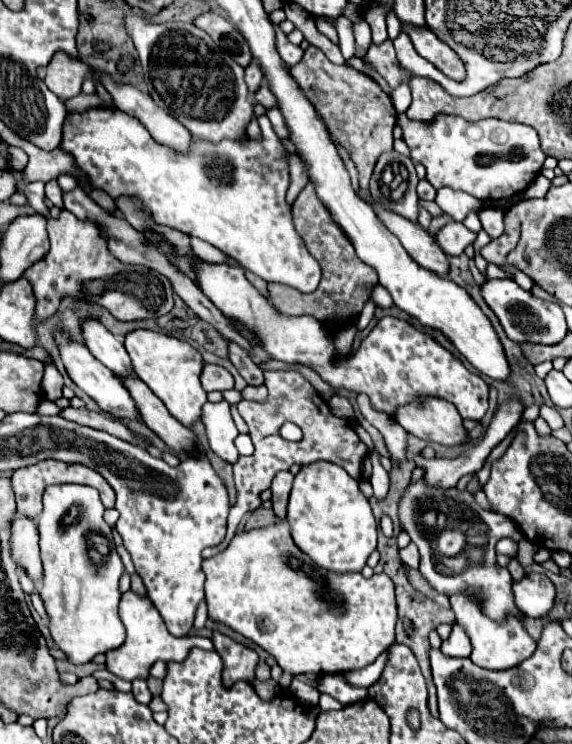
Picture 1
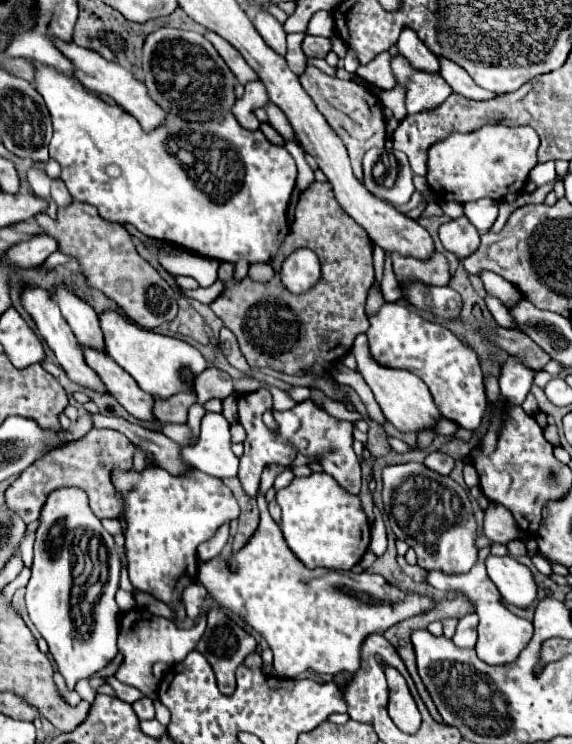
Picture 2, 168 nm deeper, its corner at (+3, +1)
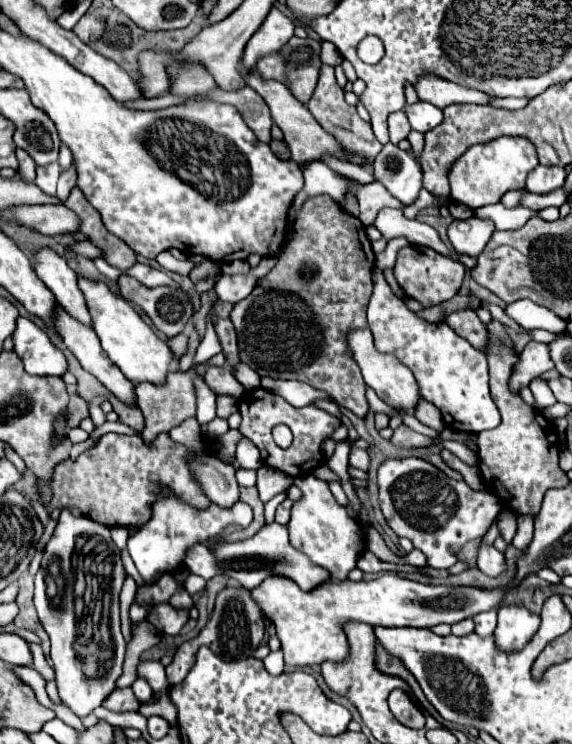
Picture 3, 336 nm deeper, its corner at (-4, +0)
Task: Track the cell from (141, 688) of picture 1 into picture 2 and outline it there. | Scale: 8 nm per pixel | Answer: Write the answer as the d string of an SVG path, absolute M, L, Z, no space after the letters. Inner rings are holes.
M139 698L137 702L131 704L135 714L139 716L139 720L151 720L155 718L155 710L153 710L153 702L149 698Z

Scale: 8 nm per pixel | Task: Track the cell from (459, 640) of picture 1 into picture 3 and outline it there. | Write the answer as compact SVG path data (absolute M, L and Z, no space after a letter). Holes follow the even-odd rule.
M490 609L486 613L478 613L474 617L474 623L476 623L476 633L482 635L482 637L488 637L494 633L496 629L496 609Z

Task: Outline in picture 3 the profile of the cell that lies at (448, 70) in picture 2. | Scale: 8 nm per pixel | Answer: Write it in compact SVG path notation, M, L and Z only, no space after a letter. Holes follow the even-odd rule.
M494 97L494 103L492 105L496 105L496 107L506 107L506 109L520 109L520 107L526 107L530 103L530 99L528 97L522 97L522 99L498 99L498 97Z

